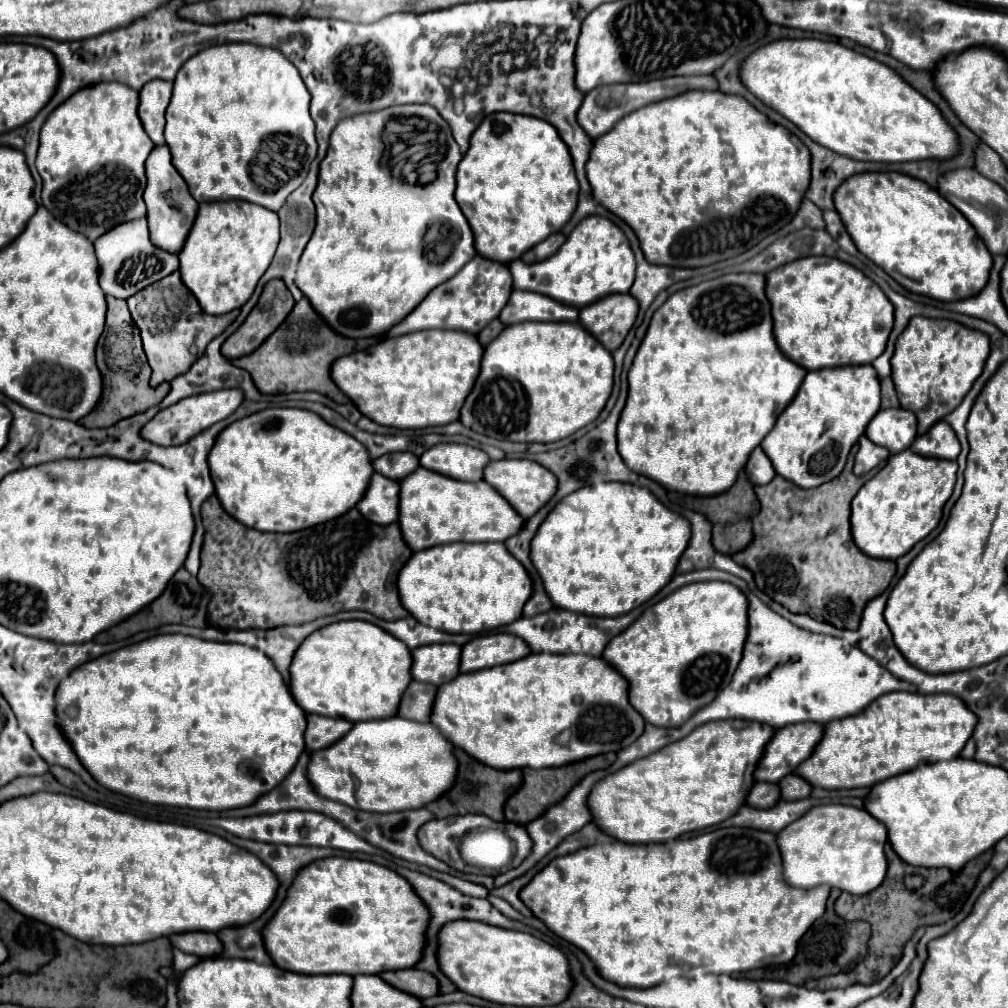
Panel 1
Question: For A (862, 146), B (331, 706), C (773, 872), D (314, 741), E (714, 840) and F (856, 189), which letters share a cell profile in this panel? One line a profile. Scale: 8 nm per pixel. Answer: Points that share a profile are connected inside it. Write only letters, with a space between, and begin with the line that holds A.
A
B
C E
D
F

